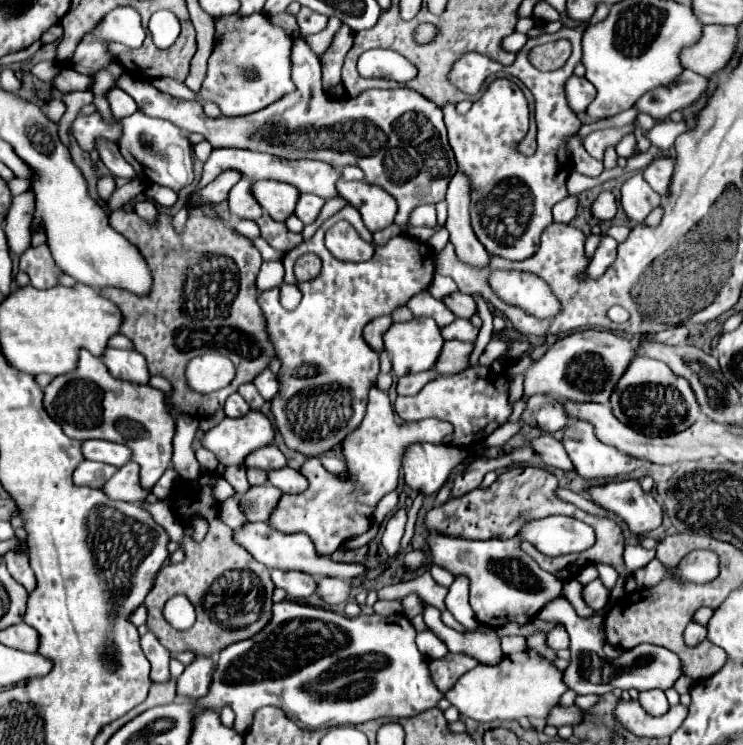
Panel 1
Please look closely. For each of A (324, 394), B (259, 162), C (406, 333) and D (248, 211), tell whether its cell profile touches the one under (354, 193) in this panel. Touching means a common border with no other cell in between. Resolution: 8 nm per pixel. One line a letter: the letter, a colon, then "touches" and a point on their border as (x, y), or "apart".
A: touches (361, 218)
B: touches (336, 187)
C: apart
D: apart

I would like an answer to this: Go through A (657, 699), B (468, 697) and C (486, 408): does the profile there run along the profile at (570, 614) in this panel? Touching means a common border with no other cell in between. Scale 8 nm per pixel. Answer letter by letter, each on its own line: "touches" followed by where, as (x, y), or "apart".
A: touches (652, 689)
B: touches (565, 681)
C: apart

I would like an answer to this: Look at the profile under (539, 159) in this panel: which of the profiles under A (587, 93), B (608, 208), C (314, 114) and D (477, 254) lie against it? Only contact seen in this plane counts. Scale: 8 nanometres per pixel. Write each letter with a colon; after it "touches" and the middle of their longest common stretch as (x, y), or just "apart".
A: touches (566, 95)
B: apart
C: touches (451, 148)
D: touches (468, 213)

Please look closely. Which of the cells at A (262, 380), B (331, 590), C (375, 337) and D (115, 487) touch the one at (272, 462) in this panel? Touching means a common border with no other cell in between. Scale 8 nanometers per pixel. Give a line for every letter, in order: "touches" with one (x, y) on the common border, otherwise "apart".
A: apart
B: apart
C: apart
D: apart

